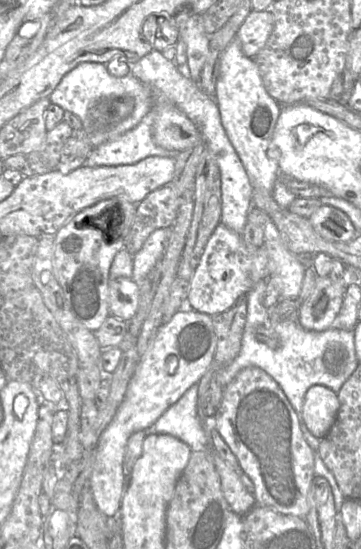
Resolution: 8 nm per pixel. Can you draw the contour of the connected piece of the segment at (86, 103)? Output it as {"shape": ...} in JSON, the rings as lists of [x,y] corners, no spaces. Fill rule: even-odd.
{"shape":[[[84,62],[77,65],[62,78],[48,98],[50,99],[50,104],[56,104],[65,111],[70,111],[80,118],[85,135],[94,148],[133,129],[155,108],[154,94],[148,86],[141,83],[140,80],[132,74],[128,74],[124,77],[113,76],[109,73],[106,64],[98,62]],[[122,97],[131,97],[134,99],[135,107],[133,112],[113,127],[97,127],[92,119],[92,110],[96,105],[101,101]]]}

